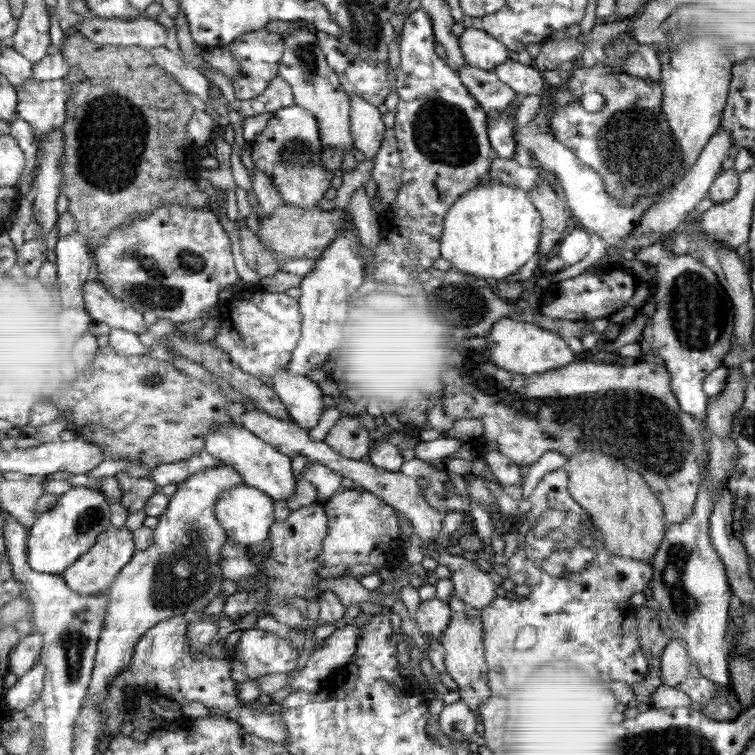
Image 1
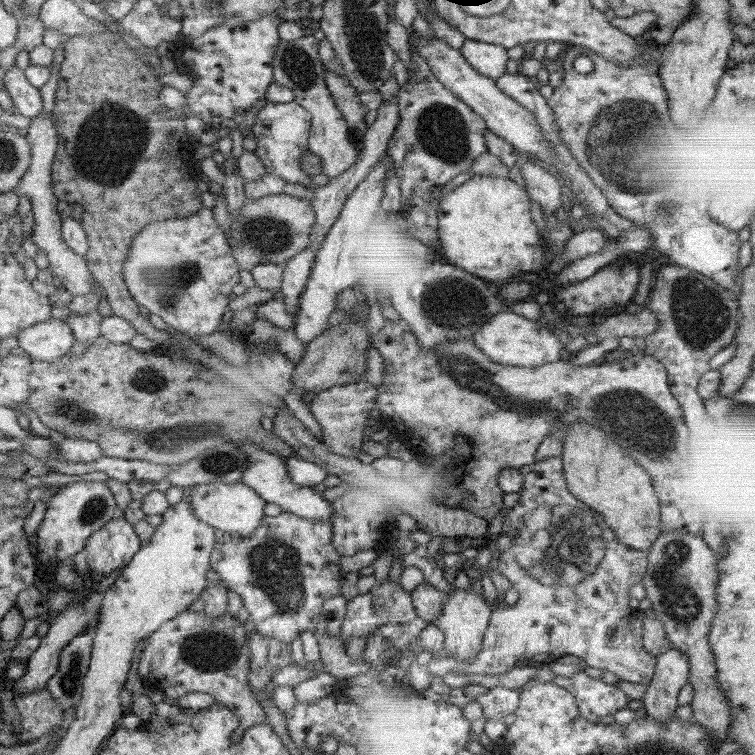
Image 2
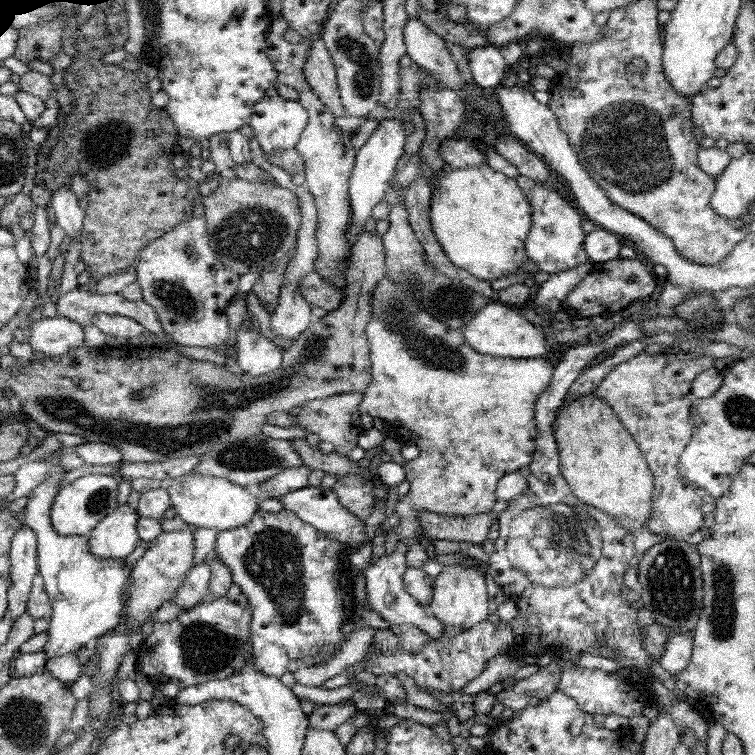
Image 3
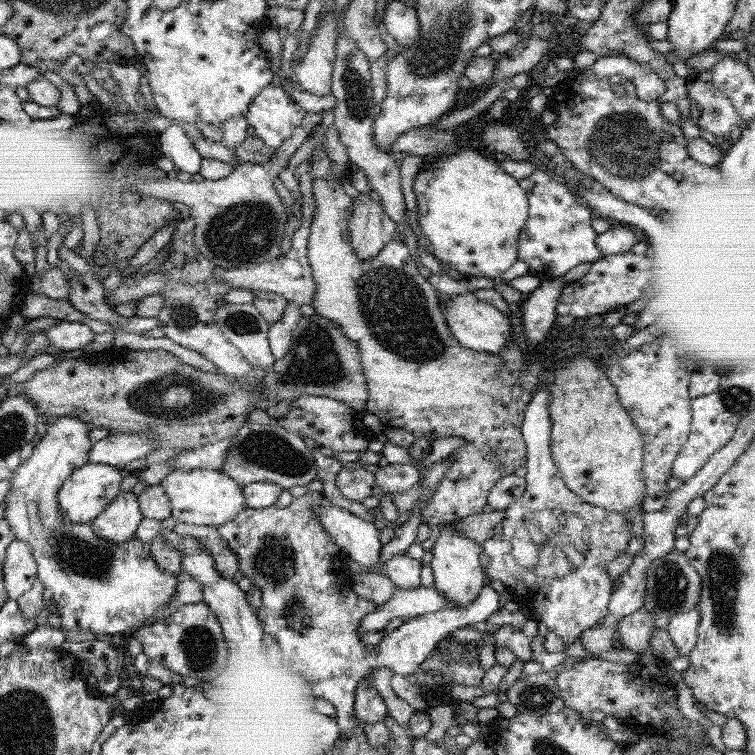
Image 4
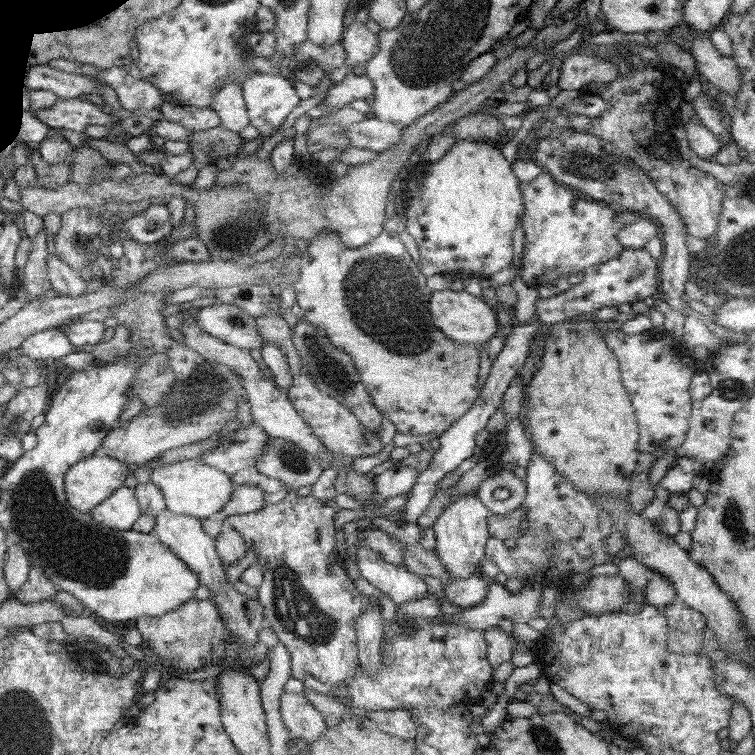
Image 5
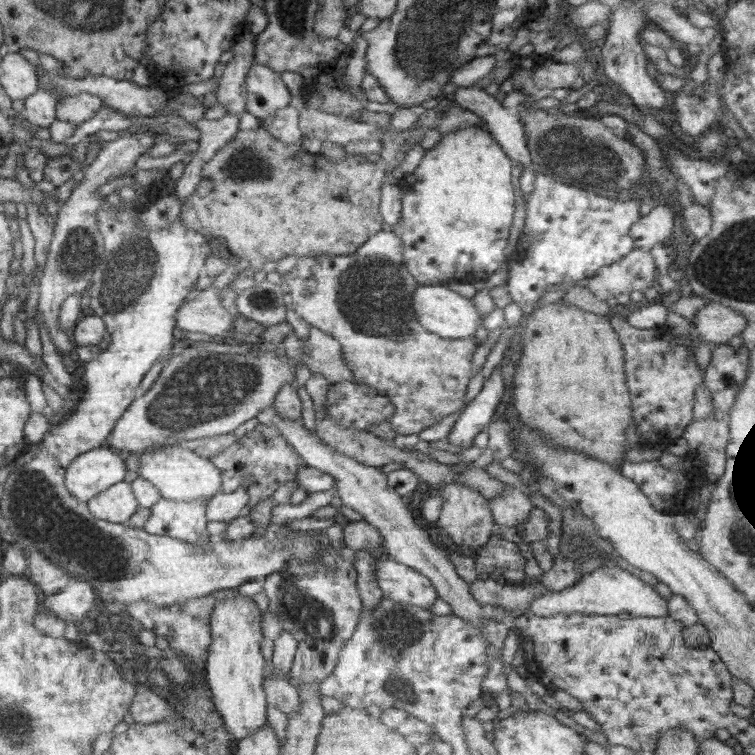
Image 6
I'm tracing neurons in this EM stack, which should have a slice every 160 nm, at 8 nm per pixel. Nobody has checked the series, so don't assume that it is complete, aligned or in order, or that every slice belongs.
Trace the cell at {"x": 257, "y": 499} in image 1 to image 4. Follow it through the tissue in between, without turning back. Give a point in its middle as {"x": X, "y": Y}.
{"x": 204, "y": 498}

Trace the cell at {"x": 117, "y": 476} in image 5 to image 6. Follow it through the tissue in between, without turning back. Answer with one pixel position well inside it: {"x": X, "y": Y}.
{"x": 95, "y": 472}

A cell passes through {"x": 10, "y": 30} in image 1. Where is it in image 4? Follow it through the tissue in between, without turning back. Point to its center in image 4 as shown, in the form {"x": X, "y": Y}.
{"x": 0, "y": 52}

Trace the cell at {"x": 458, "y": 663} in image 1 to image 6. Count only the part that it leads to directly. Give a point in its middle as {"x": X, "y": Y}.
{"x": 467, "y": 517}

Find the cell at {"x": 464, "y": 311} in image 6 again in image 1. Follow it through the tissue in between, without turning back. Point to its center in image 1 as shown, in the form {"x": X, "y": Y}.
{"x": 524, "y": 349}

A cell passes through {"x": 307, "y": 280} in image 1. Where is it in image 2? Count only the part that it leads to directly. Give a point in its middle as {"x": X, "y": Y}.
{"x": 339, "y": 265}

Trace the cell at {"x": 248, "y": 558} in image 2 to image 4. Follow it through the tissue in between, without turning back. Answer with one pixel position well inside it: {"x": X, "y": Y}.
{"x": 310, "y": 610}

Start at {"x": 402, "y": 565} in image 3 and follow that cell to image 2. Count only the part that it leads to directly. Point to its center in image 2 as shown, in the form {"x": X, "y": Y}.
{"x": 387, "y": 603}

